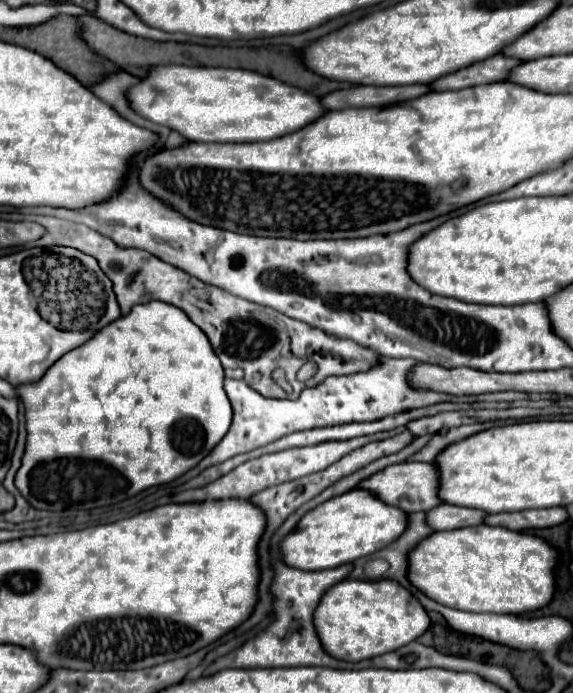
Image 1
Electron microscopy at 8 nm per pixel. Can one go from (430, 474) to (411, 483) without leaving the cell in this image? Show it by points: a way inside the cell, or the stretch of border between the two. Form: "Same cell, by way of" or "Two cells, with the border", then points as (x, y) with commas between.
Same cell, by way of (421, 481)

